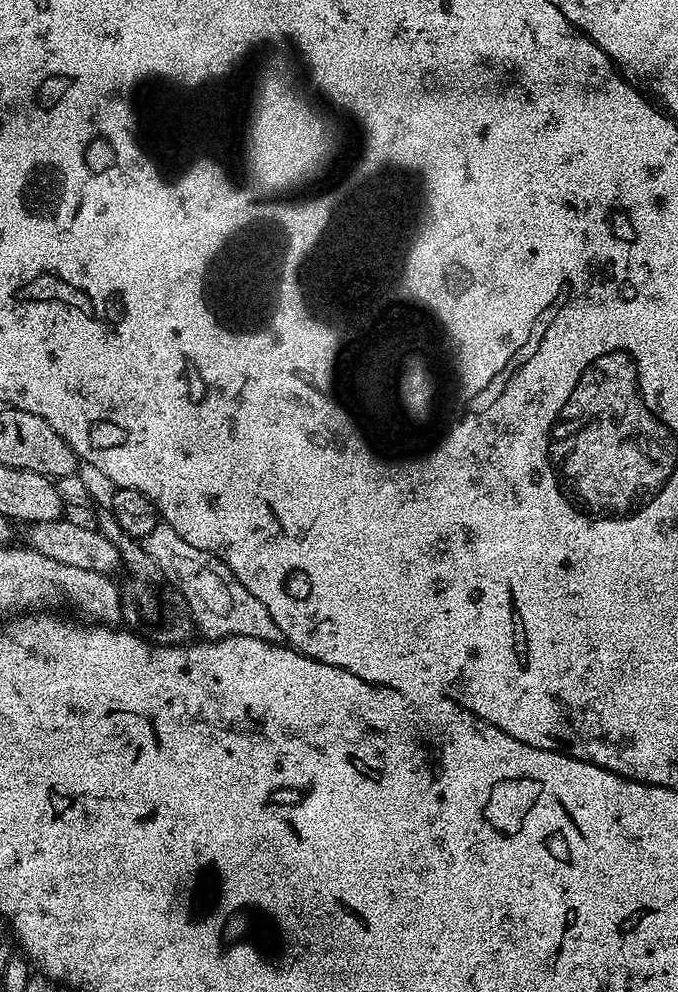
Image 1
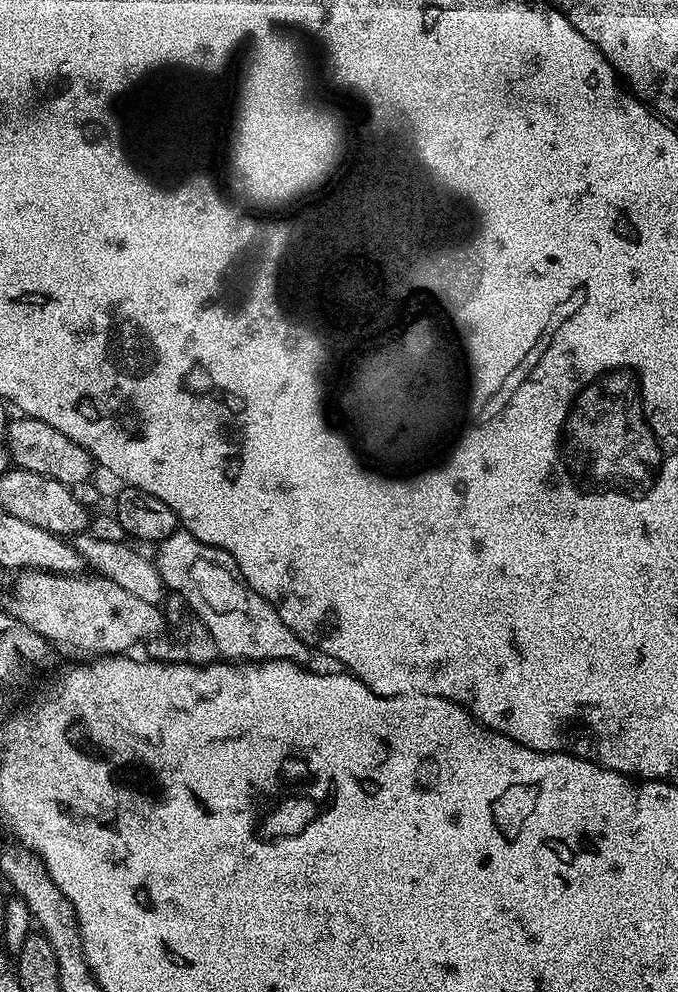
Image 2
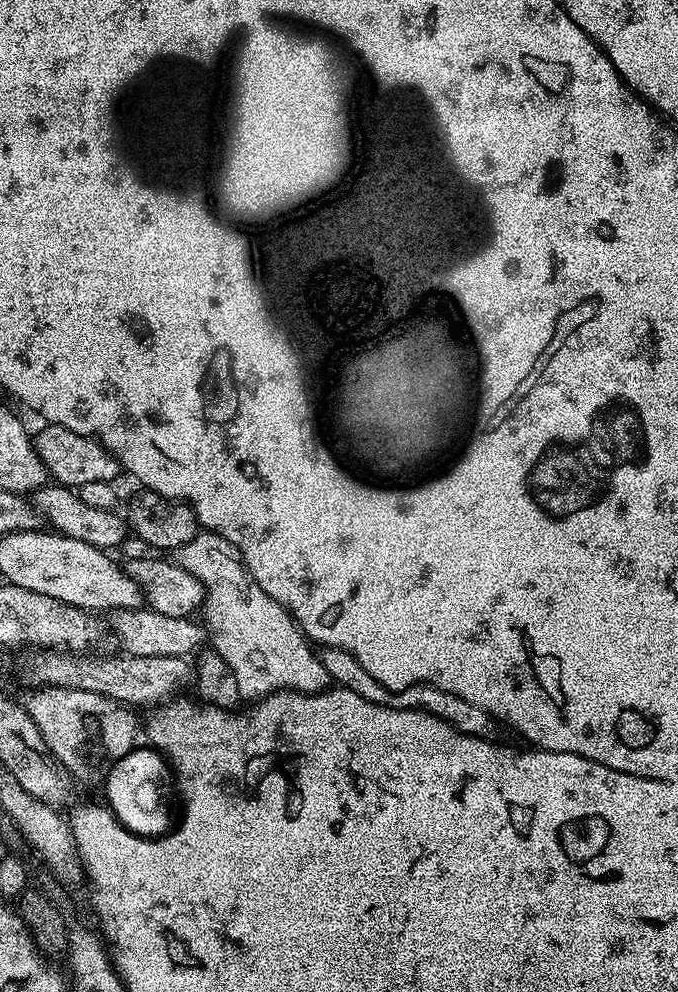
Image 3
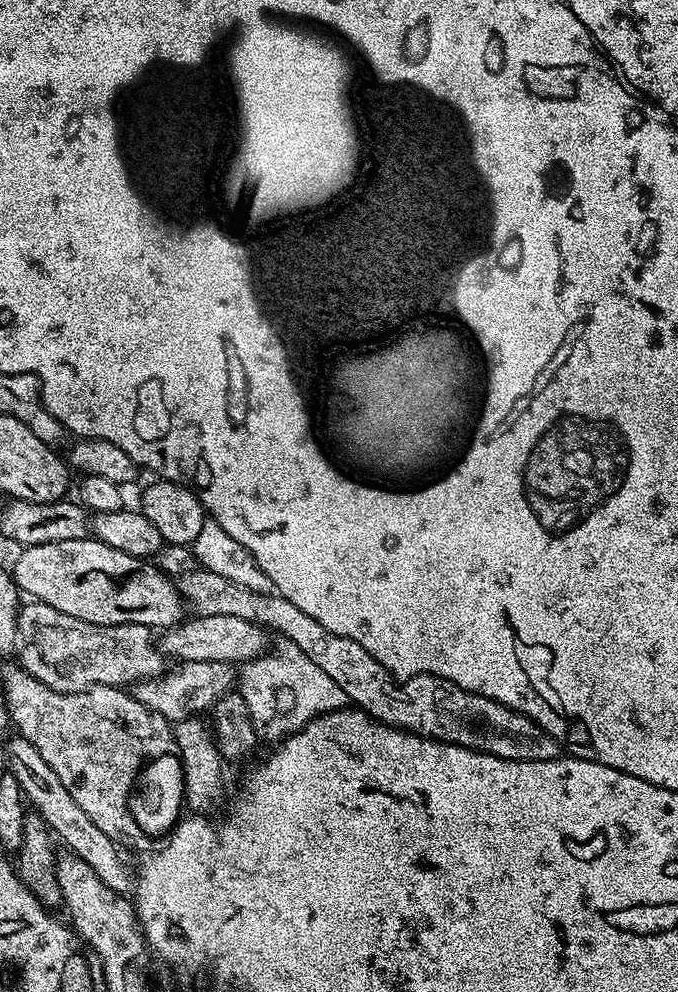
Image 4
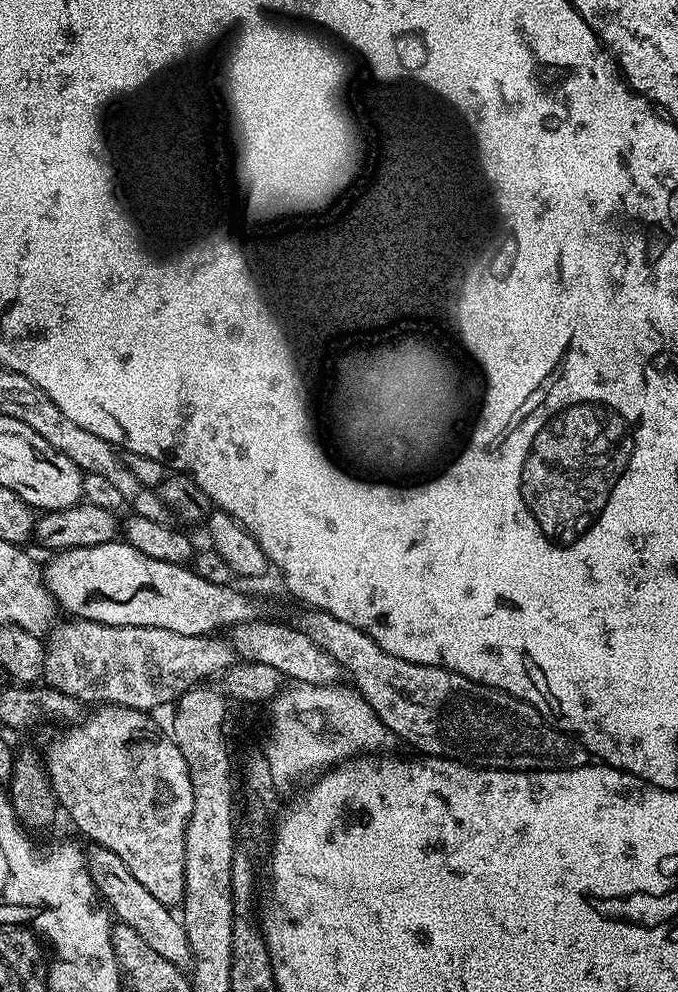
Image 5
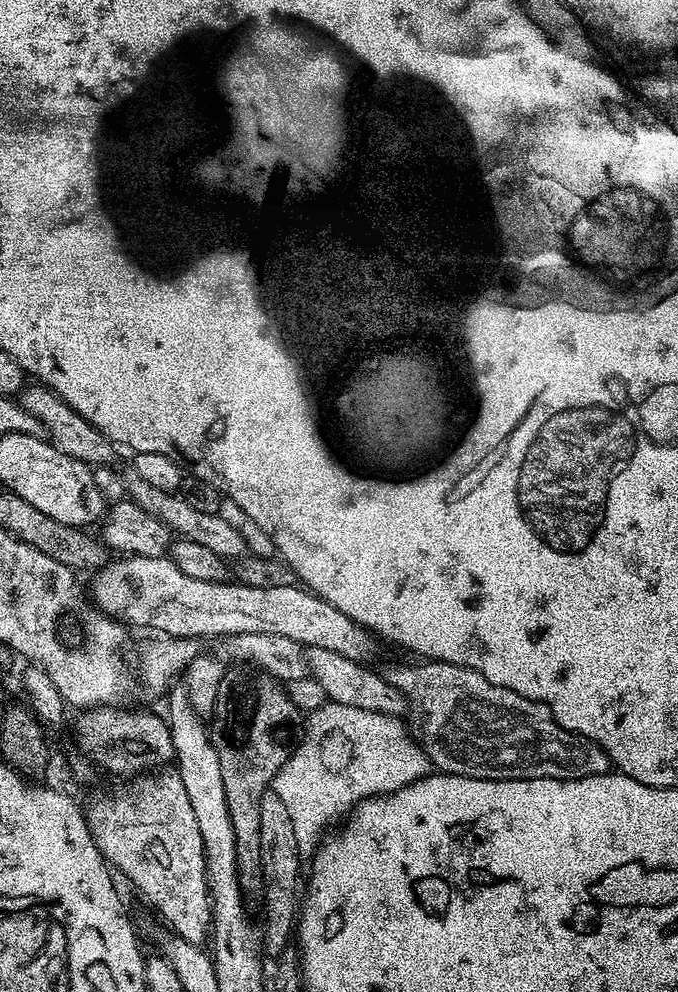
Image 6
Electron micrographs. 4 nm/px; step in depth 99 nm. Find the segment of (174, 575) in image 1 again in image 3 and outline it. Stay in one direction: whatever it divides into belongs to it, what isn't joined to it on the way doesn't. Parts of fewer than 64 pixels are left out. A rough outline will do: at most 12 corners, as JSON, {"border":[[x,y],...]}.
{"border":[[226,538],[174,559],[202,582],[241,697],[329,687],[324,661]]}

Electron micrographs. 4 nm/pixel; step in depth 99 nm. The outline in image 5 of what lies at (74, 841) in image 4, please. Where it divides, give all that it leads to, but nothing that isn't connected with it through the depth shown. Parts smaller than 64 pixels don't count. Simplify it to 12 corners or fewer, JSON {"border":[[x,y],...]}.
{"border":[[89,847],[88,873],[119,923],[187,969],[181,917],[112,850]]}

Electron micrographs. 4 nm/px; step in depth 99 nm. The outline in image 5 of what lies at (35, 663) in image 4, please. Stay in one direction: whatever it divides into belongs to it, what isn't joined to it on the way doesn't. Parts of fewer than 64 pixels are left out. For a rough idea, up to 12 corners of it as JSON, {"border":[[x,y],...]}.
{"border":[[57,623],[44,680],[148,712],[222,674],[223,635]]}

